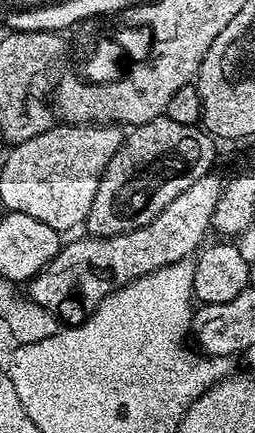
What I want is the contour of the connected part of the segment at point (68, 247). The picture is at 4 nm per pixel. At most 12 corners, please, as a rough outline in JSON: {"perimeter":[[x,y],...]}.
{"perimeter":[[197,178],[129,234],[66,241],[26,285],[64,325],[194,257],[224,196]]}

